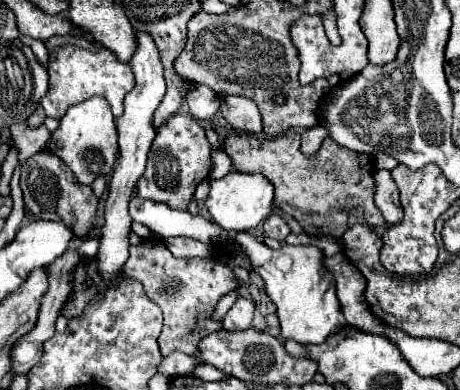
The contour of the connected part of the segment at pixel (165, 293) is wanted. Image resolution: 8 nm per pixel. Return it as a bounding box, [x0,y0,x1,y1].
[121,241,247,357]

